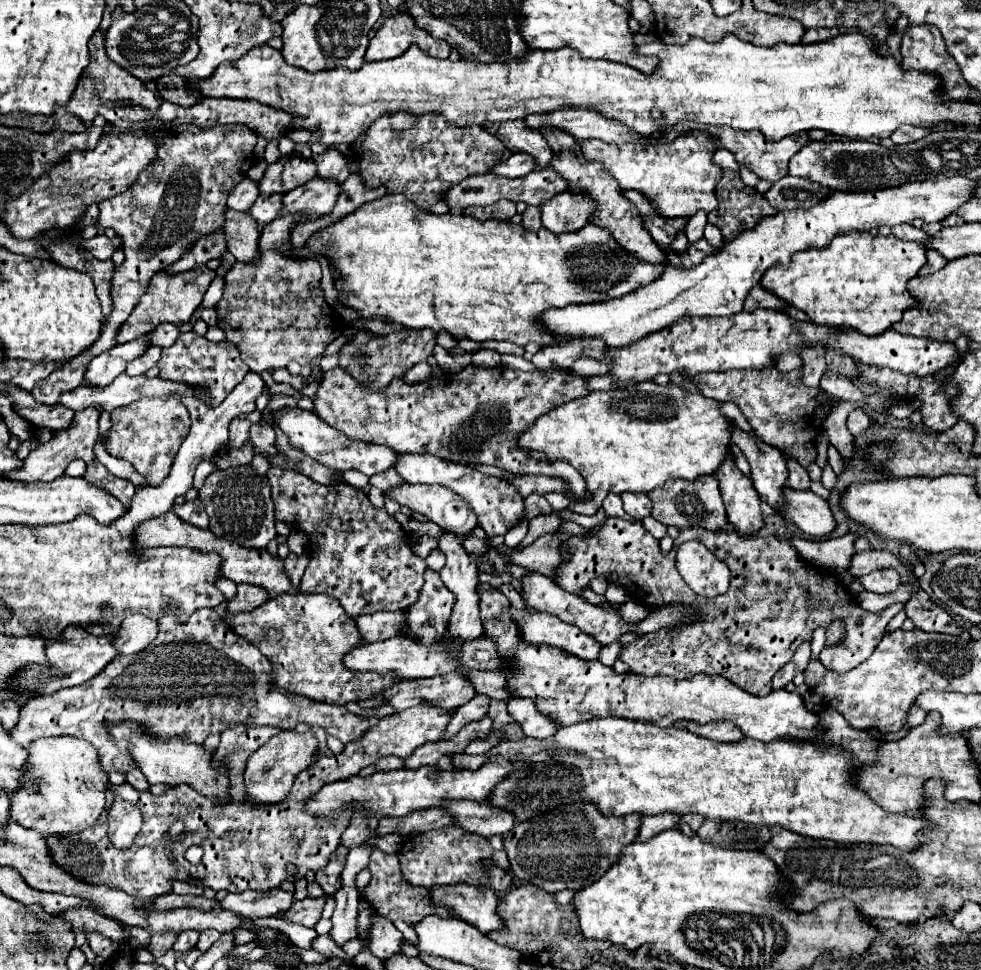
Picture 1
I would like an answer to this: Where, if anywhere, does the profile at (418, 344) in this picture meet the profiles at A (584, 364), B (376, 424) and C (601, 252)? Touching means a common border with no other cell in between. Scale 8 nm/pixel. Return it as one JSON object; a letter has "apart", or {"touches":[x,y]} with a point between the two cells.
{"A":"apart","B":{"touches":[369,386]},"C":{"touches":[422,328]}}

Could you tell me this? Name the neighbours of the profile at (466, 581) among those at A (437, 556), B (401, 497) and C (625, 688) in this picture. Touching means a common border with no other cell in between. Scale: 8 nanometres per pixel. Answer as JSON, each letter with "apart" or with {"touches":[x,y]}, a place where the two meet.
{"A":{"touches":[445,558]},"B":{"touches":[453,533]},"C":{"touches":[479,608]}}

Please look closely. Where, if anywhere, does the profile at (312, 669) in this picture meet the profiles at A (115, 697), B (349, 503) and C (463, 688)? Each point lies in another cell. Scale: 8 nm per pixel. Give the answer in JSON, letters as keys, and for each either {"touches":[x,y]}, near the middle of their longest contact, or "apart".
{"A":{"touches":[250,643]},"B":{"touches":[335,599]},"C":{"touches":[389,688]}}

